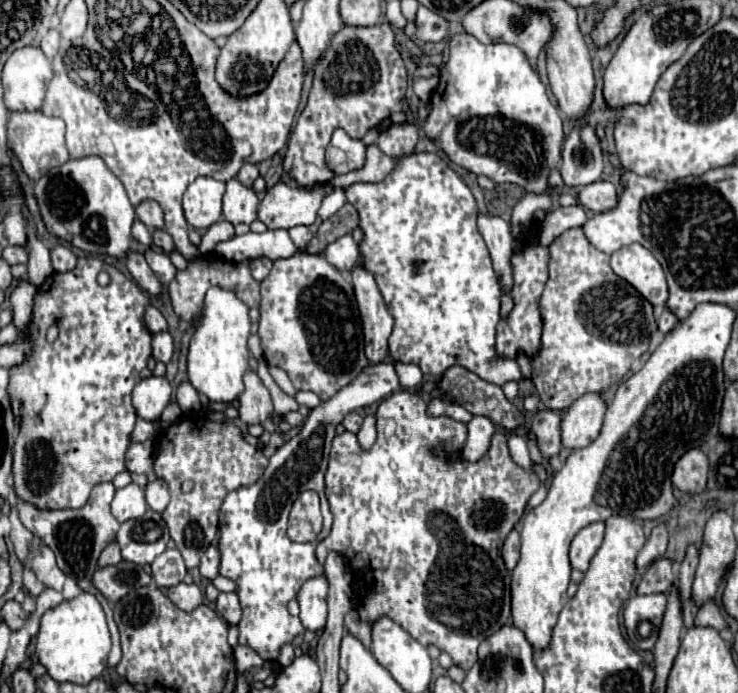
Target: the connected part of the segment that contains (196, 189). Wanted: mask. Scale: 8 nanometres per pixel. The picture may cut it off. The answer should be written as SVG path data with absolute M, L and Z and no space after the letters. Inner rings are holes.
M199 176L183 194L183 210L189 226L205 230L221 218L221 198L225 194L225 182Z

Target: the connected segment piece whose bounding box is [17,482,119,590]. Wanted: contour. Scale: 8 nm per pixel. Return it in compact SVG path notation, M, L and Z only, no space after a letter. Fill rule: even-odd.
M101 482L93 488L87 504L77 510L39 510L35 504L29 504L21 498L17 498L17 510L21 522L43 542L55 552L57 556L57 566L71 578L77 580L77 584L83 590L89 590L91 586L91 576L97 570L97 558L103 552L103 548L115 540L119 522L111 514L109 506L115 496L115 486L111 482Z

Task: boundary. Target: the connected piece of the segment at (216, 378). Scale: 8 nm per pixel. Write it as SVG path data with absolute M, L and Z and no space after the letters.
M211 288L205 296L205 310L197 322L187 356L187 376L199 394L213 402L227 404L243 392L243 374L249 368L249 330L249 308L233 292Z

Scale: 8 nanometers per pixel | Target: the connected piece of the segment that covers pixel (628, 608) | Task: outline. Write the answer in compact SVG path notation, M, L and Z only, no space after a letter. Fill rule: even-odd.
M649 594L633 596L625 604L623 622L629 634L629 640L641 650L653 650L661 620L667 608L667 594Z

